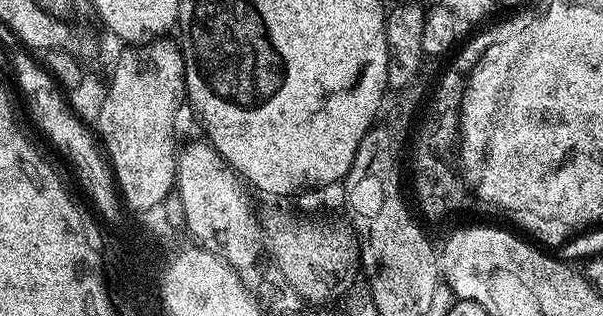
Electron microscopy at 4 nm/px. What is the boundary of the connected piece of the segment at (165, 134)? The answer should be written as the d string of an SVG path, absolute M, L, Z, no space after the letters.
M154 38L124 50L113 68L109 93L101 100L97 128L124 207L144 214L152 208L160 209L177 182L179 143L173 131L177 128L177 111L186 99L185 63L180 47L169 38Z

